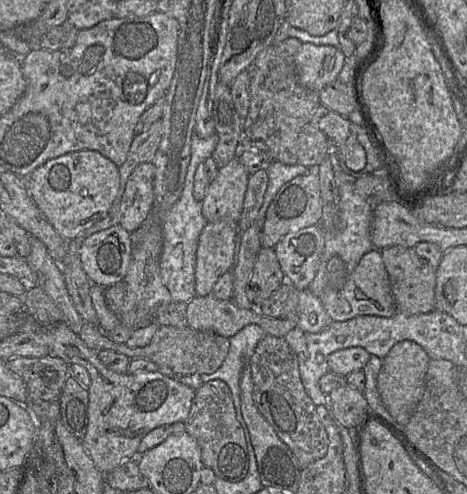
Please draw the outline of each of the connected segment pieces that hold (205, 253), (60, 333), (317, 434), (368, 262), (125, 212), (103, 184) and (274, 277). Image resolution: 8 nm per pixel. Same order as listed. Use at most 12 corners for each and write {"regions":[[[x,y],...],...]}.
{"regions":[[[207,222],[199,236],[196,296],[235,264],[238,222]],[[25,314],[90,376],[83,447],[103,474],[187,419],[196,392],[159,371],[115,373],[64,322]],[[284,337],[250,361],[258,411],[305,468],[328,436]],[[379,249],[348,274],[328,264],[319,296],[334,322],[398,313]],[[138,165],[120,202],[119,225],[135,232],[150,213],[155,167]],[[97,151],[48,160],[26,178],[65,240],[104,218],[120,185]],[[261,247],[247,289],[258,308],[287,279],[275,249]]]}

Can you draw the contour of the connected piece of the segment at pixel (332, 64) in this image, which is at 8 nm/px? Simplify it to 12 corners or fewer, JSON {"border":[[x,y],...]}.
{"border":[[302,43],[298,81],[317,92],[337,79],[343,52]]}

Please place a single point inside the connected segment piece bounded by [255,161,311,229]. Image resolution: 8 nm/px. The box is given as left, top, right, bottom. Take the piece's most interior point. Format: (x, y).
(279, 174)

